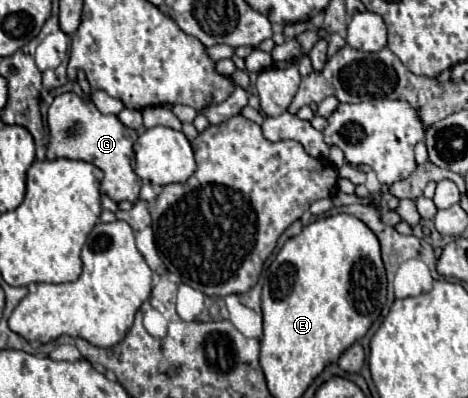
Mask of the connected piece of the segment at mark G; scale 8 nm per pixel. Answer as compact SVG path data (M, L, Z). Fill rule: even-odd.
M63 92L55 96L53 104L47 110L47 126L49 126L49 140L45 146L47 160L69 158L95 164L99 170L103 170L101 194L107 194L115 202L121 200L135 202L139 198L141 178L137 178L137 174L131 168L133 144L137 140L137 132L133 128L127 128L113 114L107 116L101 114L89 96L81 98L73 92Z

